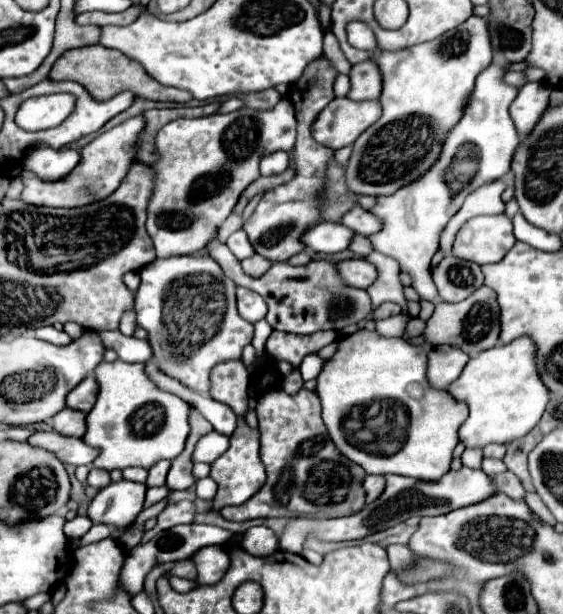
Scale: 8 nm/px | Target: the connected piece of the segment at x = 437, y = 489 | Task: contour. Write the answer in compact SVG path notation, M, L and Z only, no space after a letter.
M461 467L459 471L449 471L439 481L427 481L427 483L419 481L419 479L411 479L411 477L401 477L401 475L385 475L385 479L387 479L387 487L385 487L383 495L375 503L369 503L363 511L359 511L355 515L339 517L339 519L291 519L281 537L283 549L289 553L299 553L303 549L303 541L305 541L307 533L315 533L323 541L363 539L367 535L389 529L405 519L409 519L409 513L415 513L421 517L423 515L443 515L443 513L485 501L487 497L497 493L493 481L481 469L471 469L471 467Z

